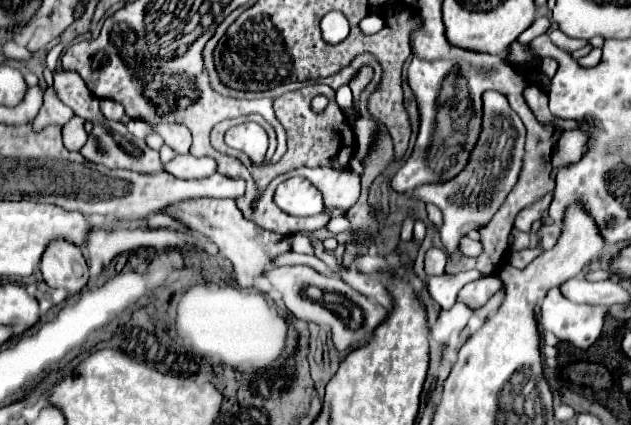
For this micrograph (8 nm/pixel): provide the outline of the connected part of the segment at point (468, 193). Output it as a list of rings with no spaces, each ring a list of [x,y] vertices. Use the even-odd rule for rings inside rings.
[[[489,90],[483,94],[483,132],[467,164],[467,170],[449,184],[427,184],[411,192],[413,198],[423,200],[425,204],[431,202],[441,208],[443,224],[440,227],[440,238],[443,248],[449,250],[453,256],[459,256],[459,238],[465,236],[467,230],[477,230],[481,224],[487,224],[497,208],[505,202],[505,196],[511,192],[521,172],[523,148],[525,126],[521,118],[511,110],[507,98],[501,92]]]

